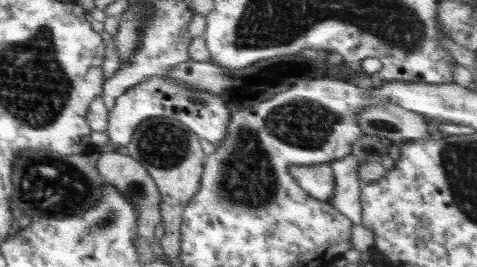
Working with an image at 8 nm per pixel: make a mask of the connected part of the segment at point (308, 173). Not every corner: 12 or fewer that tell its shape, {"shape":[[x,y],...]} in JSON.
{"shape":[[330,164],[291,165],[289,174],[314,199],[335,191]]}

